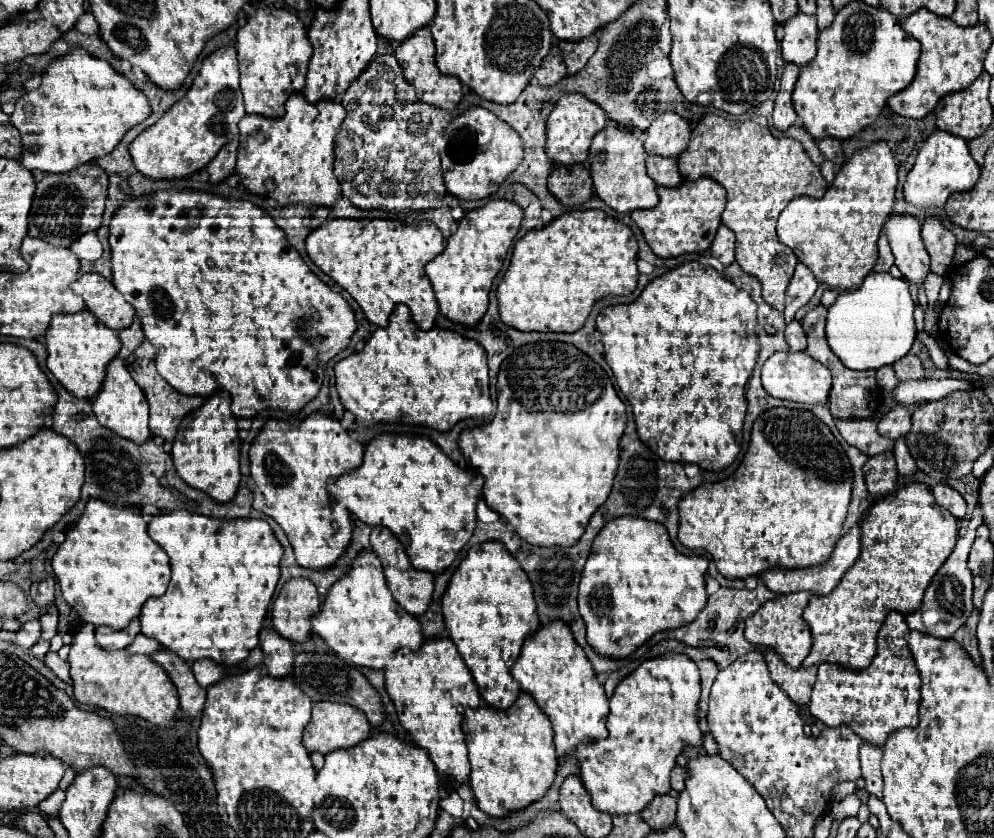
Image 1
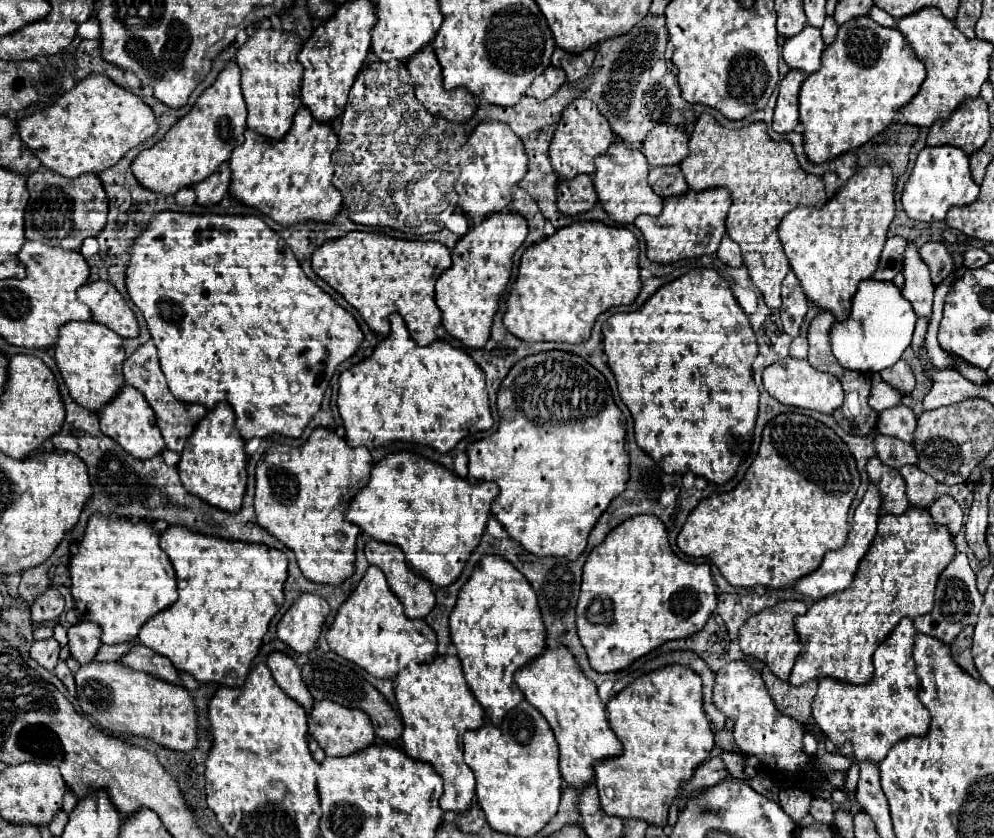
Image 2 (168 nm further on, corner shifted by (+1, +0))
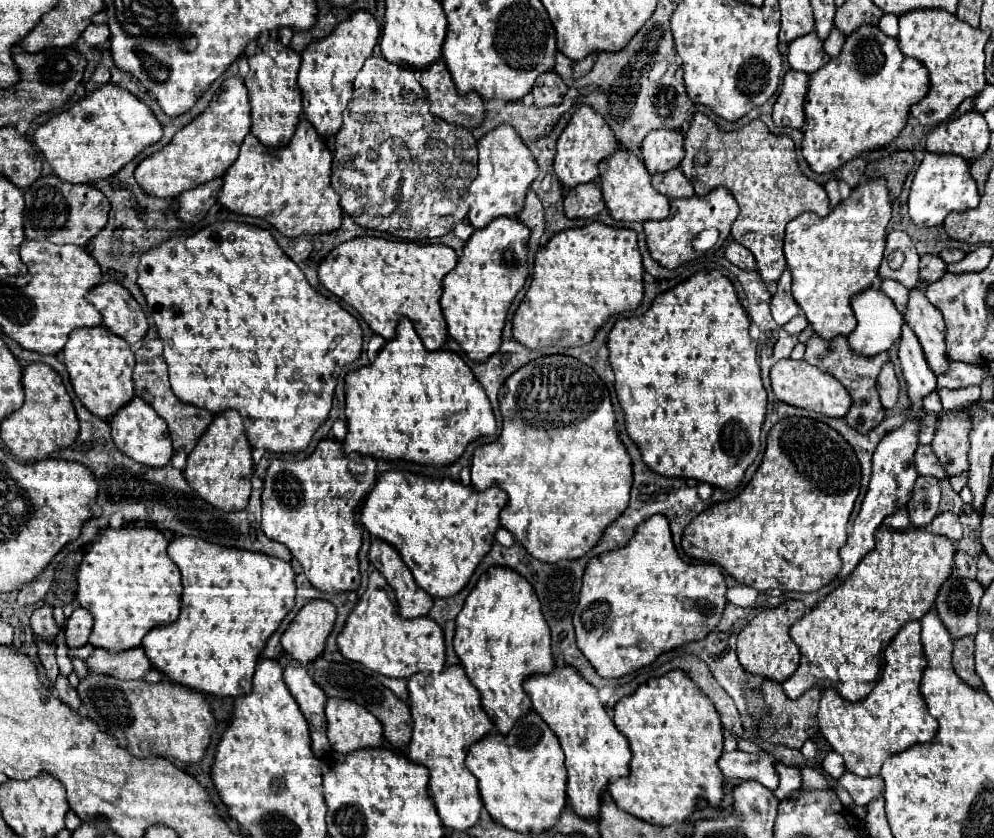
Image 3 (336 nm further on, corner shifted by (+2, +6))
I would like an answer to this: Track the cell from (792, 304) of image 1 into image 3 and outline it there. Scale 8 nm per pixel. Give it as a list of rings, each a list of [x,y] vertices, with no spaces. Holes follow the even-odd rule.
[[[788,269],[782,273],[778,281],[778,293],[772,297],[770,307],[772,307],[772,317],[778,325],[786,325],[792,317],[800,313],[798,303],[794,301],[792,291],[790,291],[790,271]]]

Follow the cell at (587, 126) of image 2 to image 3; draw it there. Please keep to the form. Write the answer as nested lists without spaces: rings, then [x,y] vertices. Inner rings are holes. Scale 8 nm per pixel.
[[[582,105],[570,117],[568,125],[564,127],[564,131],[558,137],[554,171],[566,187],[574,187],[574,185],[580,185],[580,183],[594,181],[598,177],[598,163],[602,159],[610,157],[610,153],[614,153],[616,147],[618,147],[618,141],[614,137],[614,131],[608,127],[604,117],[600,113],[596,113],[590,105]]]

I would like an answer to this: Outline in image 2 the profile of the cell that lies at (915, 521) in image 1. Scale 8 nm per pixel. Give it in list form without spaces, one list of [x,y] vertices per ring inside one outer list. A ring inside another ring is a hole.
[[[909,507],[905,515],[881,515],[871,549],[861,559],[849,589],[815,601],[805,615],[795,619],[803,645],[789,683],[803,685],[811,679],[831,677],[861,685],[873,679],[873,653],[903,617],[931,611],[939,573],[953,561],[955,545],[947,527],[937,525],[929,511]]]

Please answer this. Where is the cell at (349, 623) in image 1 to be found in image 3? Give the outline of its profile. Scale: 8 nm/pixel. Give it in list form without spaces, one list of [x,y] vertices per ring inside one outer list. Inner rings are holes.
[[[372,571],[368,579],[366,593],[358,599],[350,611],[342,633],[338,635],[340,653],[376,673],[386,677],[402,677],[422,673],[440,673],[444,669],[444,633],[436,621],[430,617],[406,619],[398,613],[398,603],[394,589],[386,583],[382,573]]]

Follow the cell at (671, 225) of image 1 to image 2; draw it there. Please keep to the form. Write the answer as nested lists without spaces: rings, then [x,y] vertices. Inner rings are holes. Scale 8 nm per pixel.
[[[725,187],[687,191],[681,197],[667,197],[663,201],[663,213],[657,217],[639,215],[635,227],[647,241],[647,257],[655,263],[673,263],[679,259],[691,259],[711,255],[717,251],[725,235],[725,219],[731,207],[731,193]]]

